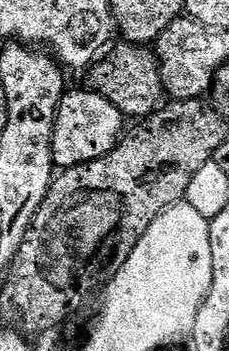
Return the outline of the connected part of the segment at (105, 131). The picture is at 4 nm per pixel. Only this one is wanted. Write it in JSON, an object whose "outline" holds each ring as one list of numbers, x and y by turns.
{"outline":[[89,89,67,90,58,106,52,133,52,157,55,168,65,169,84,165,107,155,124,134,122,122,123,113,116,109,116,105,112,105,112,101]]}

